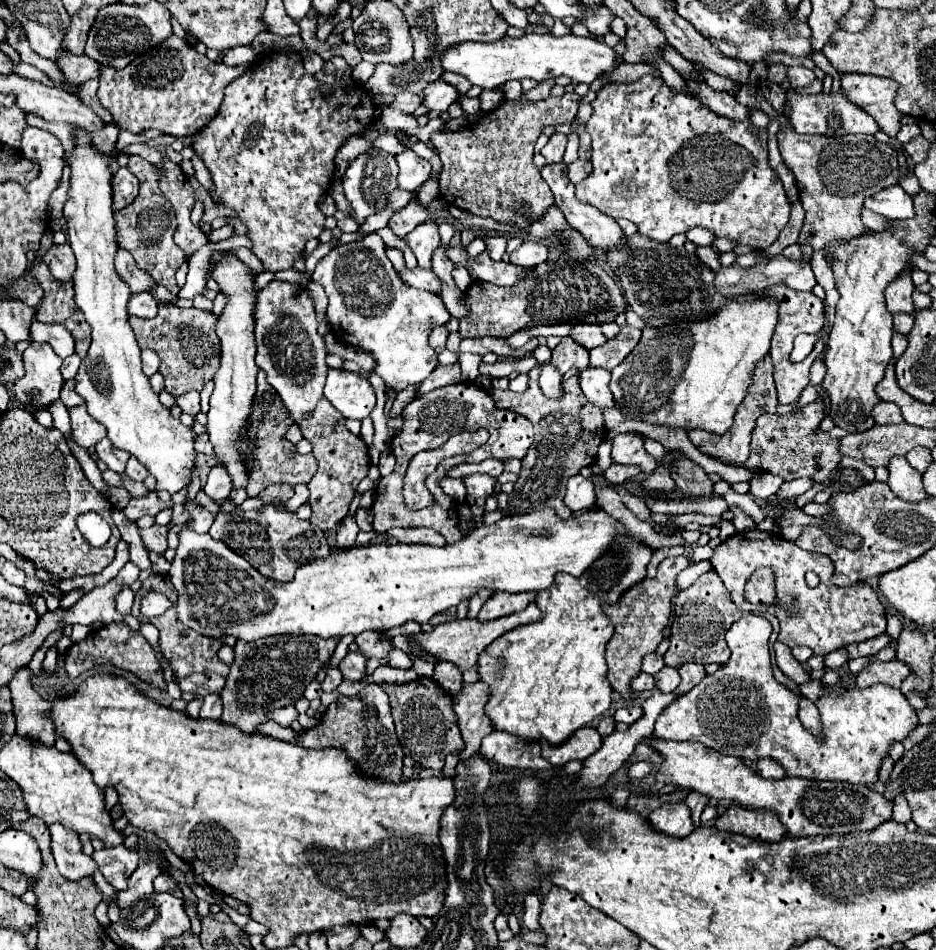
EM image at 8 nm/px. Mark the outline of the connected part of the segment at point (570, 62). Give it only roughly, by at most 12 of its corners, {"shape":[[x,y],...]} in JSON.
{"shape":[[524,34],[458,42],[446,72],[482,88],[568,76],[592,84],[622,60],[596,38]]}

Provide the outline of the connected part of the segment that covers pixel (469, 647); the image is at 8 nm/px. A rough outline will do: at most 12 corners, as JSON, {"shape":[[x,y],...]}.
{"shape":[[534,602],[492,622],[456,620],[410,636],[422,650],[470,670],[480,652],[542,620]]}

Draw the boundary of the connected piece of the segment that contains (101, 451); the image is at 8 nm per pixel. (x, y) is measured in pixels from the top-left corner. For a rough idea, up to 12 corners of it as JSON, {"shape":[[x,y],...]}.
{"shape":[[108,438],[96,444],[98,460],[114,472],[124,472],[128,452]]}

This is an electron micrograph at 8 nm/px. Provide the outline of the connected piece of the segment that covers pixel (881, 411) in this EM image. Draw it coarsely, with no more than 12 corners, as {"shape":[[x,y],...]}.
{"shape":[[890,402],[874,406],[876,424],[904,420],[898,406]]}

